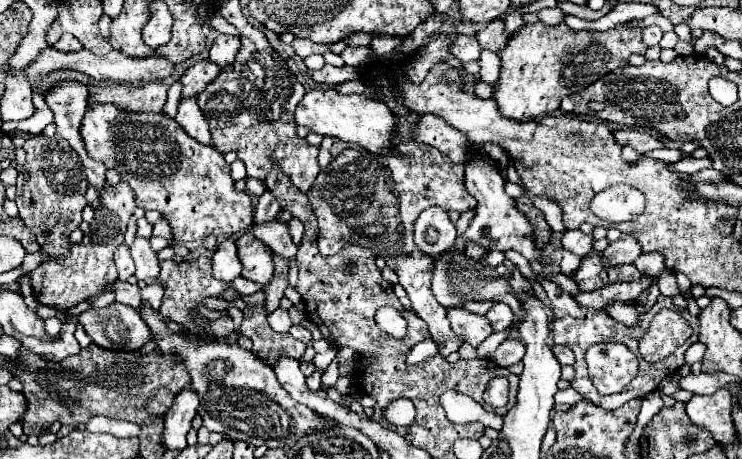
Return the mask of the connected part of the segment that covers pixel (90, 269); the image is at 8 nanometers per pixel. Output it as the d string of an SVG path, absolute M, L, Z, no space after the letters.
M124 184L122 186L106 186L100 196L100 206L96 208L94 220L90 222L90 232L86 232L80 242L76 242L76 244L70 242L68 254L50 256L50 254L38 250L38 254L44 256L42 264L38 268L34 268L32 272L22 274L30 280L34 298L44 306L56 308L58 312L62 312L66 316L66 320L72 320L70 310L76 304L80 304L82 300L86 300L90 296L96 296L98 292L106 290L112 282L116 282L118 272L116 272L112 256L114 256L114 250L124 244L126 224L134 212L134 208L136 208L136 202L134 202L134 192L130 186L124 186Z

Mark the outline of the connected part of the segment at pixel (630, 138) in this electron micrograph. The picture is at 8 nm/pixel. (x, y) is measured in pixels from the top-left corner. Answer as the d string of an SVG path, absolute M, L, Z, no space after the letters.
M624 128L624 130L618 130L614 134L616 142L620 142L622 146L624 144L630 144L638 154L648 154L650 150L656 150L656 148L664 148L664 142L660 138L654 138L650 132L646 130L638 130L638 128Z

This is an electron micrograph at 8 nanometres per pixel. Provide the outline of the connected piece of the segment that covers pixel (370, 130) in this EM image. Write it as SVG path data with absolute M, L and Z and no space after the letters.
M314 86L306 92L296 108L296 126L304 126L310 132L322 136L334 136L374 154L388 154L392 150L390 134L394 130L394 114L380 100L370 100L358 94L340 94L334 86Z

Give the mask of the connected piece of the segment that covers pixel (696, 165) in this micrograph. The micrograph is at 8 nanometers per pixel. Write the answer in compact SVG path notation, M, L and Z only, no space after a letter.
M684 158L676 164L670 164L676 172L682 172L682 174L696 174L698 170L704 170L704 168L710 168L712 166L712 160L710 158Z

